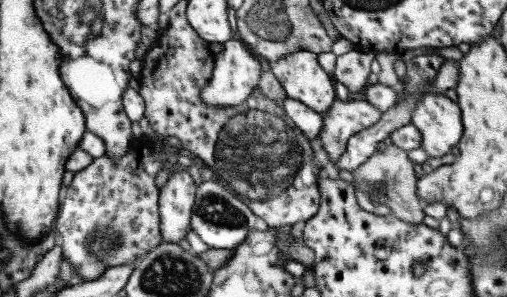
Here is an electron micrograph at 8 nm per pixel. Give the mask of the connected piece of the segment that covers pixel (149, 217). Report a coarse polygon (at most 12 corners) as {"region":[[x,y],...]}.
{"region":[[133,139],[63,187],[54,228],[75,278],[163,242],[153,179],[171,149]]}

